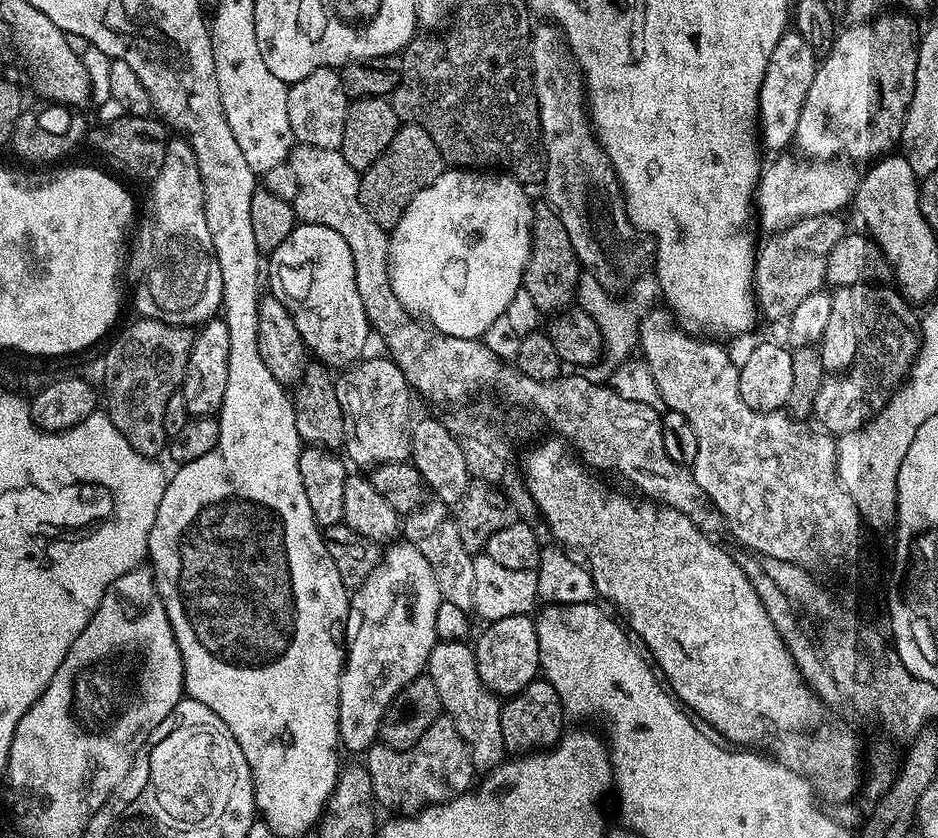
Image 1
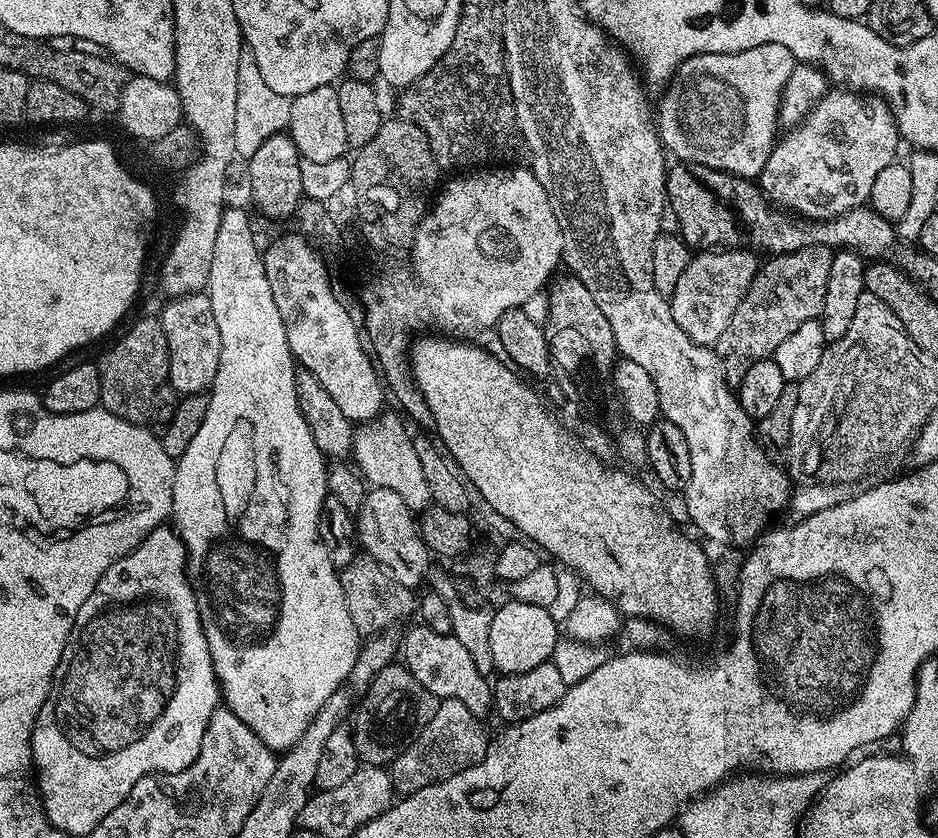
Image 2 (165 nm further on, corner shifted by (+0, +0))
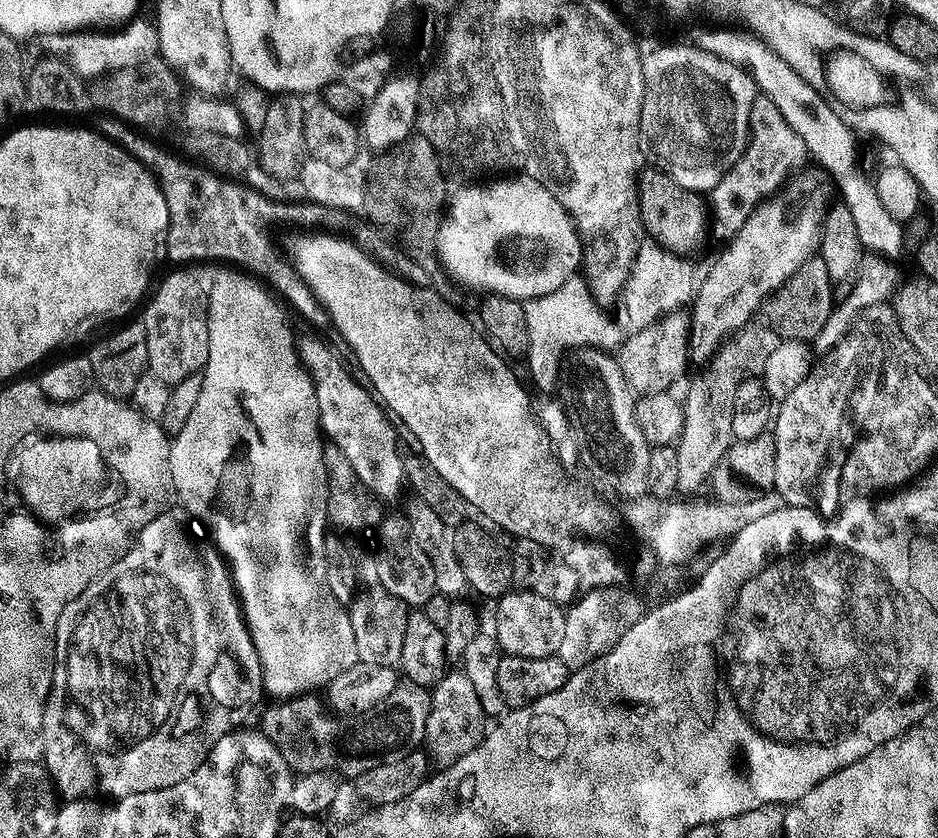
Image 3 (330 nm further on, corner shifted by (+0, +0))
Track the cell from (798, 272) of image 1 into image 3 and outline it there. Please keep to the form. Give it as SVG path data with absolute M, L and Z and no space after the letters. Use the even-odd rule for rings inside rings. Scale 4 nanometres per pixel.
M814 254L776 292L772 293L755 314L731 337L716 349L715 354L706 361L700 372L700 377L688 388L688 397L683 397L684 429L678 443L675 445L678 454L678 482L676 492L680 494L696 494L700 487L709 483L713 470L718 462L726 454L726 450L734 442L732 427L734 426L734 393L742 382L759 377L766 366L766 358L782 346L782 342L791 340L811 341L812 337L822 330L826 318L832 312L834 299L832 300L834 285L830 274L826 274L826 262L818 254Z

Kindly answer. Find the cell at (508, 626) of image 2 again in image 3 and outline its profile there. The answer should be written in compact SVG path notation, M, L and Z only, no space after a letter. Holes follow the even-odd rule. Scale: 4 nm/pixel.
M509 590L495 601L496 629L494 635L500 643L501 653L522 658L546 658L557 655L565 635L565 609L542 598L534 590Z

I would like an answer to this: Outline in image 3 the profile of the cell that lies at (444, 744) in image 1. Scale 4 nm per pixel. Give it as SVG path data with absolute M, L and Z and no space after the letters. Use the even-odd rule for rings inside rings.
M462 670L445 671L444 677L431 689L431 693L432 709L430 718L426 718L424 744L431 763L437 769L449 768L458 762L458 758L466 758L470 750L480 745L486 731L486 717L478 702L478 694L474 694L474 685Z

